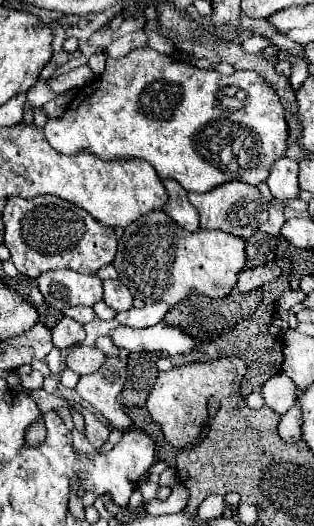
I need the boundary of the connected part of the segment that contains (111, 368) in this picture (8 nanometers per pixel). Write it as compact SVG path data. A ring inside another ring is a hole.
M106 356L106 364L88 376L80 376L78 394L88 400L98 412L102 412L112 428L128 430L132 426L130 418L124 414L116 398L126 384L126 364L118 356Z

